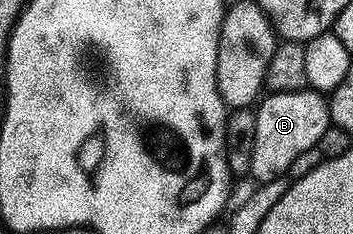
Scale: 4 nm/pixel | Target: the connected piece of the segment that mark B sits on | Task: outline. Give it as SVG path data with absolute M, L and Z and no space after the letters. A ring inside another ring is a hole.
M312 88L282 94L266 93L255 113L255 152L251 156L249 174L257 177L258 183L288 175L295 159L307 152L307 148L311 148L311 144L315 144L331 125L326 95Z

